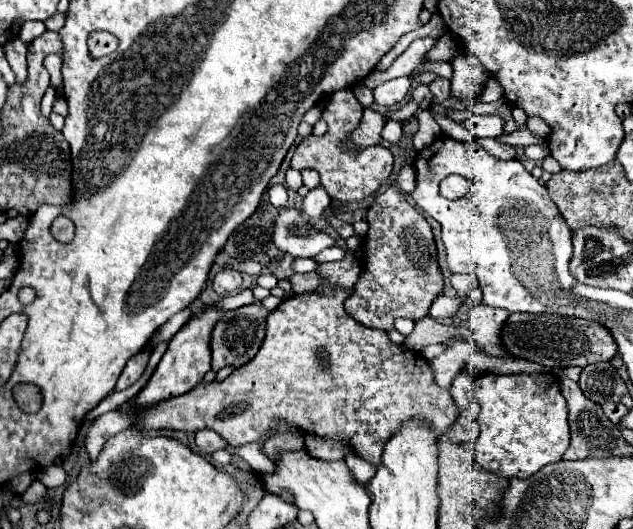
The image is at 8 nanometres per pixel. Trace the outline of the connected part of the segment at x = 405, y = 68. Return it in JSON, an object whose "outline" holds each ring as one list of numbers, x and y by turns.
{"outline":[[430,37,414,40,408,46,408,50,402,56,398,56,388,70,372,72,370,78,366,80,366,86,374,88,378,80,384,82,384,80,390,80,390,78,396,78,396,76,412,76,412,72,424,62,424,56,428,54,428,50,434,48,434,44,436,44,436,40]]}

